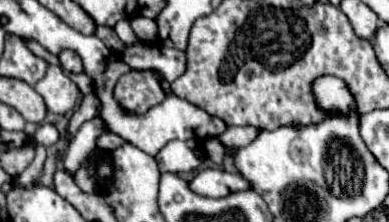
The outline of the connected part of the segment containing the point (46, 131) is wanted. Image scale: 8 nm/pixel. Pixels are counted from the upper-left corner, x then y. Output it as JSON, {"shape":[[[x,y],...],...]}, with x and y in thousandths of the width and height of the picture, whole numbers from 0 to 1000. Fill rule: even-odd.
{"shape":[[[105,563],[85,617],[95,644],[111,644],[116,662],[126,662],[152,635],[152,590],[141,563]]]}

